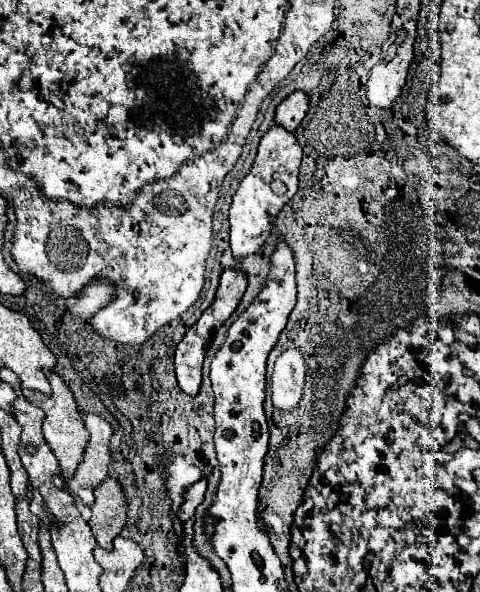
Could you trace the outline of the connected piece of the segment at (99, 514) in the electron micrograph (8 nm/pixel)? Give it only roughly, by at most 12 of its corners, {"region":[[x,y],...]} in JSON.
{"region":[[106,478],[96,488],[90,528],[102,548],[128,518],[122,484]]}

